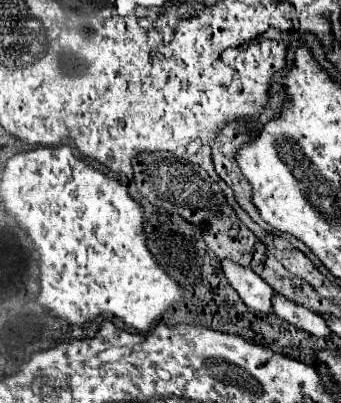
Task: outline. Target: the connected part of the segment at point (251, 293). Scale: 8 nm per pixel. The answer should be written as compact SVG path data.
M230 260L222 262L222 270L232 284L232 288L240 294L244 304L256 312L270 314L272 312L272 296L274 290L250 268L242 268Z

